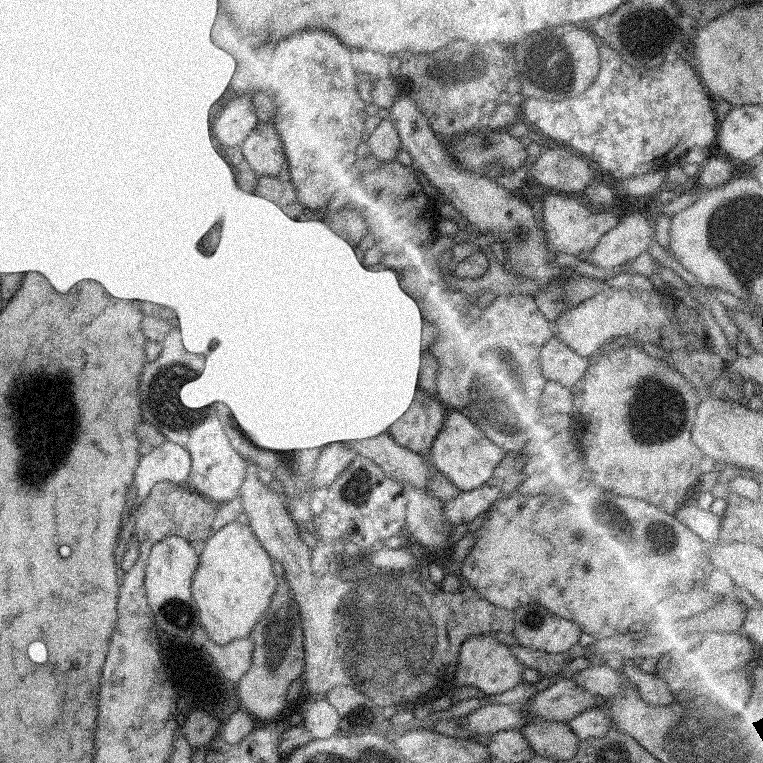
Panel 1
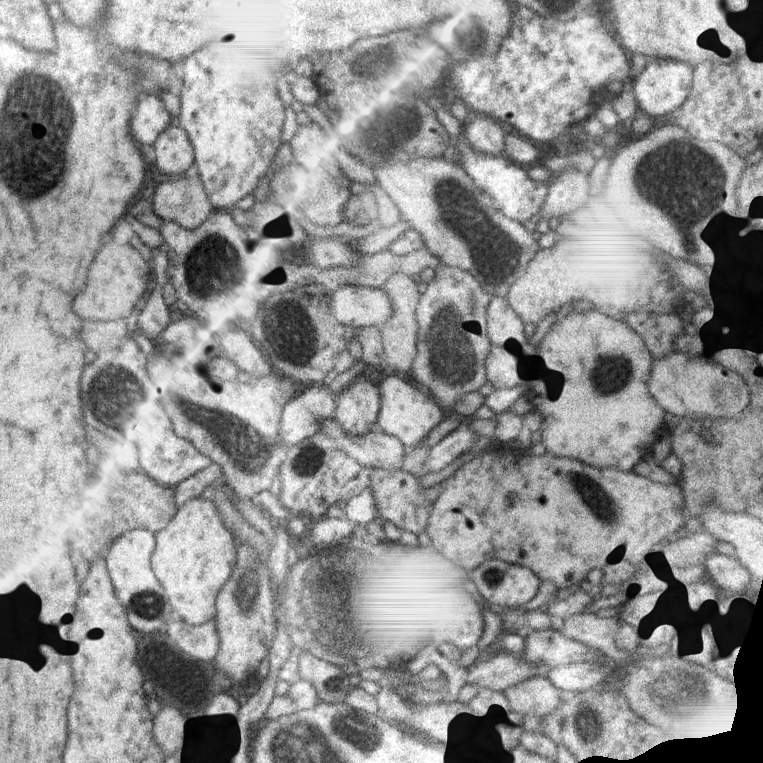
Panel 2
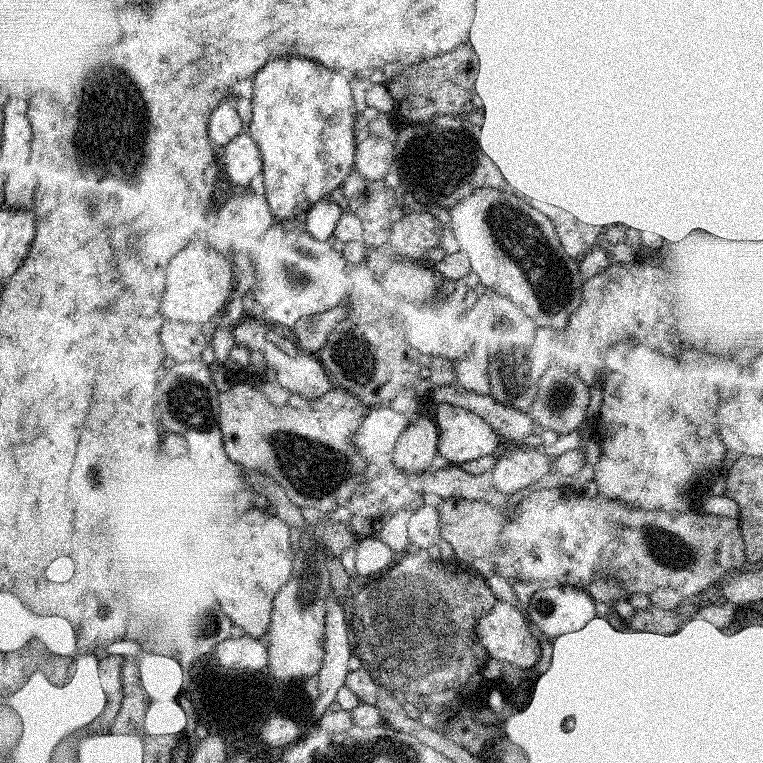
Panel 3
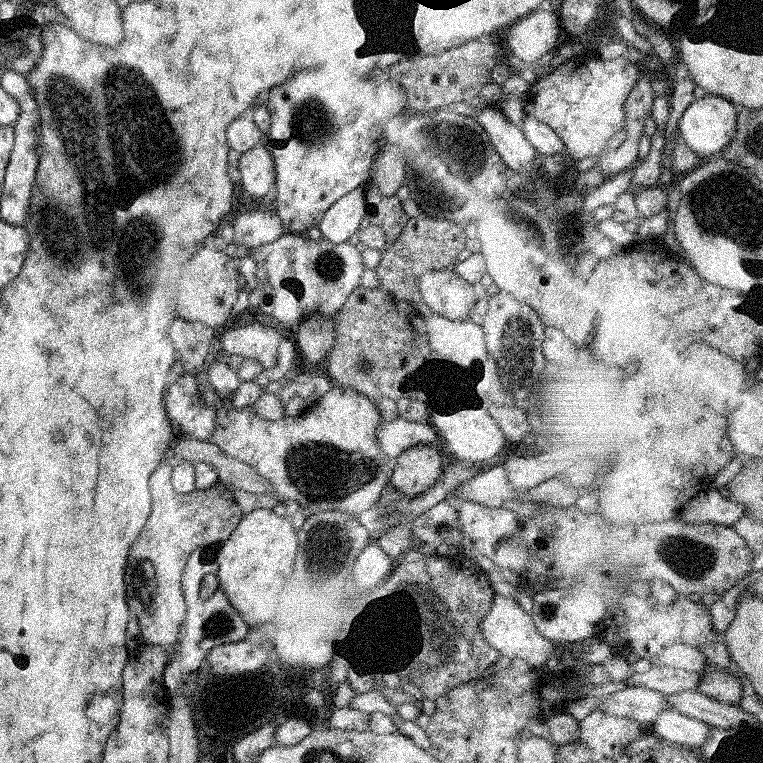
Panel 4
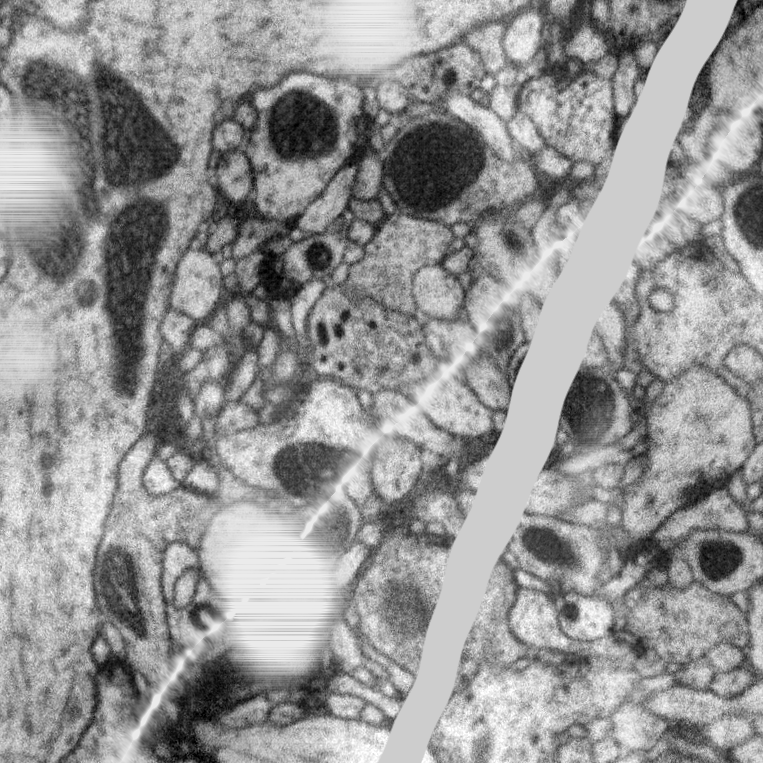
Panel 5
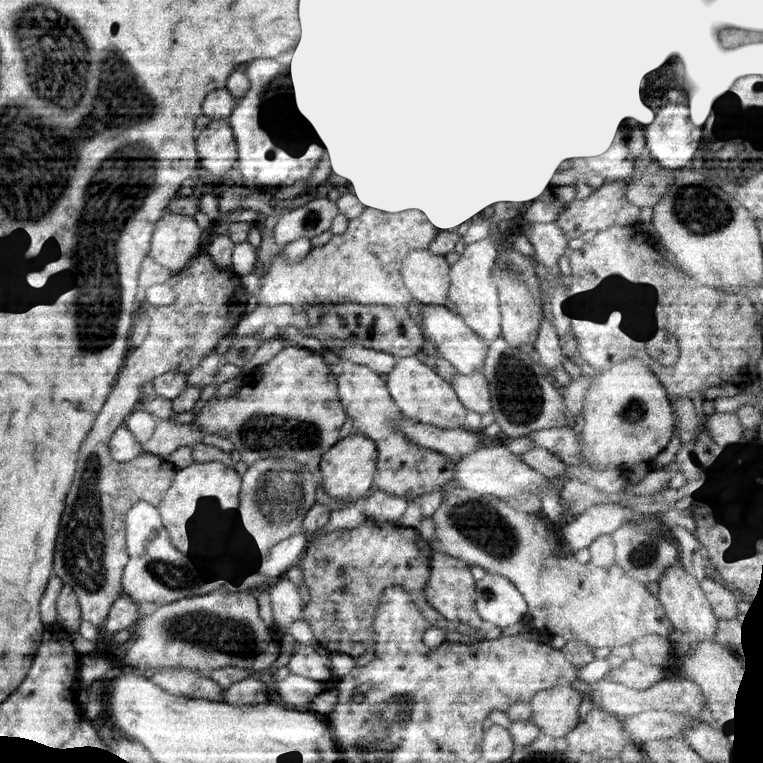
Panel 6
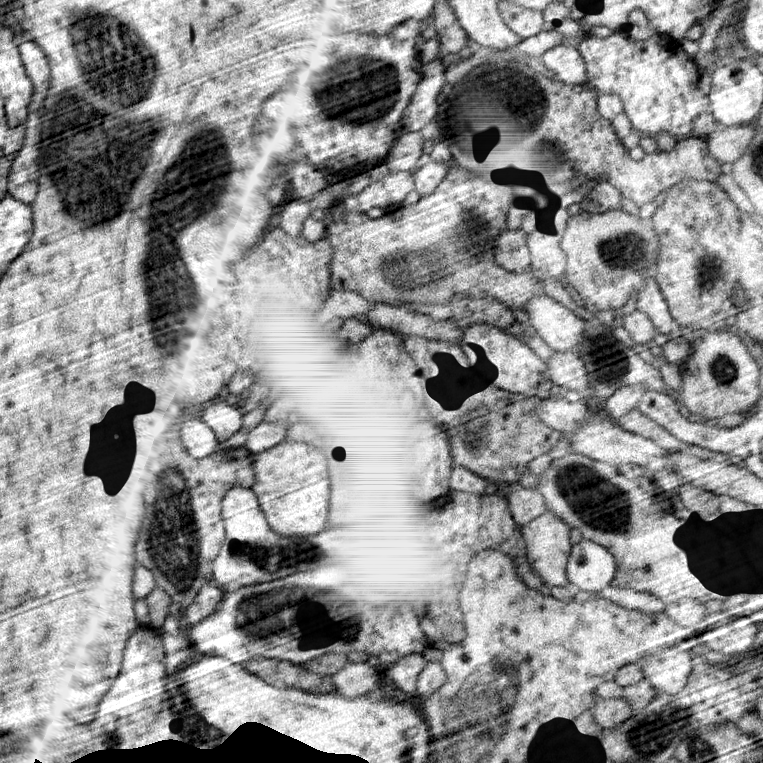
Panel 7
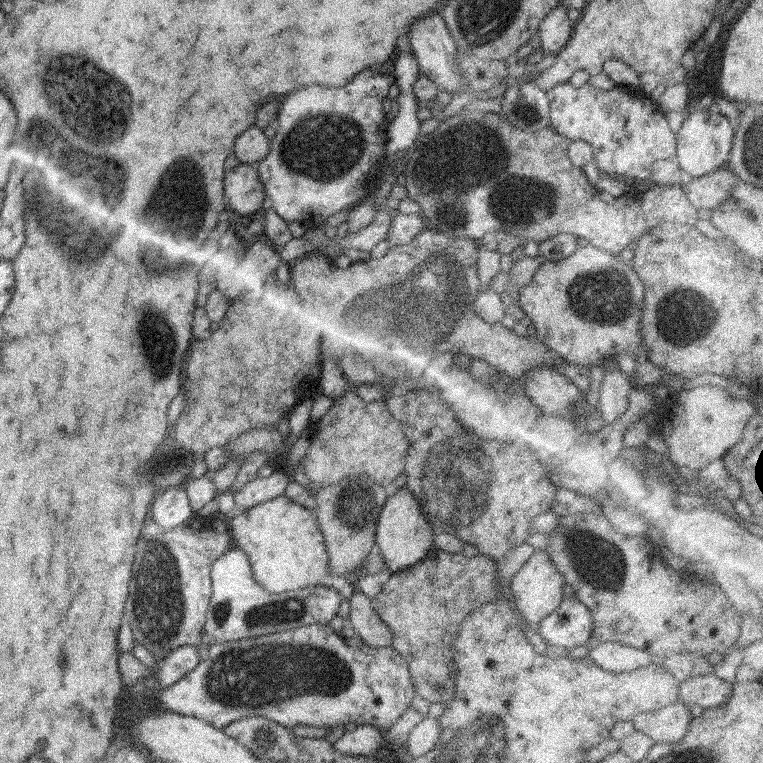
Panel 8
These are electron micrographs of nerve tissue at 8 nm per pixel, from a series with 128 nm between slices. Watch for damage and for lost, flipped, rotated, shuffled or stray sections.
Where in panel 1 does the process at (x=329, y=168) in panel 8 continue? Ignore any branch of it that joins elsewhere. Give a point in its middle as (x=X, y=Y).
(x=314, y=120)

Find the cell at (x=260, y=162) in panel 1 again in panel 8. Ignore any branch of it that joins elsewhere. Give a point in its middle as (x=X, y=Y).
(x=243, y=188)

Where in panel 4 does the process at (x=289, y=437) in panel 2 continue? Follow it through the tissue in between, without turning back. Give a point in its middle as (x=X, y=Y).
(x=394, y=438)

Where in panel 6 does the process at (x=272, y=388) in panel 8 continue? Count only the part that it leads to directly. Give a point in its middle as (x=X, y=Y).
(x=91, y=553)

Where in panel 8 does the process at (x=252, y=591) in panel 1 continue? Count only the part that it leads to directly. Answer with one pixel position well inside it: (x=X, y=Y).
(x=281, y=541)

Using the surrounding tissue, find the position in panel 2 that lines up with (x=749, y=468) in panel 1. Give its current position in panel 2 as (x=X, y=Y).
(x=702, y=416)

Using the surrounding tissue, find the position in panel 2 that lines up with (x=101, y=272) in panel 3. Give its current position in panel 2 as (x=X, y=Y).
(x=30, y=272)

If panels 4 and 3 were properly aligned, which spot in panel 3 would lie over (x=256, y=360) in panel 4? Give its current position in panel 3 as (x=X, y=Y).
(x=257, y=357)

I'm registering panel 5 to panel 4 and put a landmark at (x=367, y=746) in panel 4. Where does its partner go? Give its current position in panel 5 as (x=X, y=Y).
(x=347, y=729)

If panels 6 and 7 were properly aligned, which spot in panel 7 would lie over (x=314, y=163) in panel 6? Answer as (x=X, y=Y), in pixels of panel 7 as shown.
(x=379, y=139)

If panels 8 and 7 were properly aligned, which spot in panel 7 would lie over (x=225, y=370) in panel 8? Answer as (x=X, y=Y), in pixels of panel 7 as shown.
(x=245, y=309)

